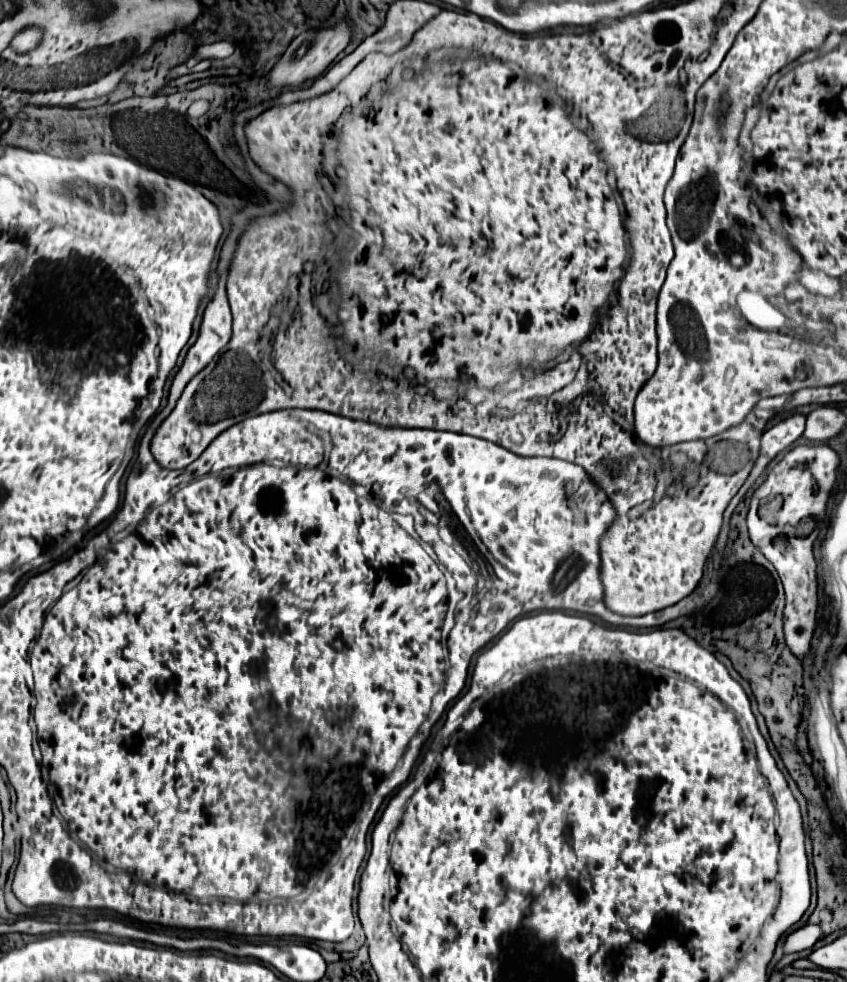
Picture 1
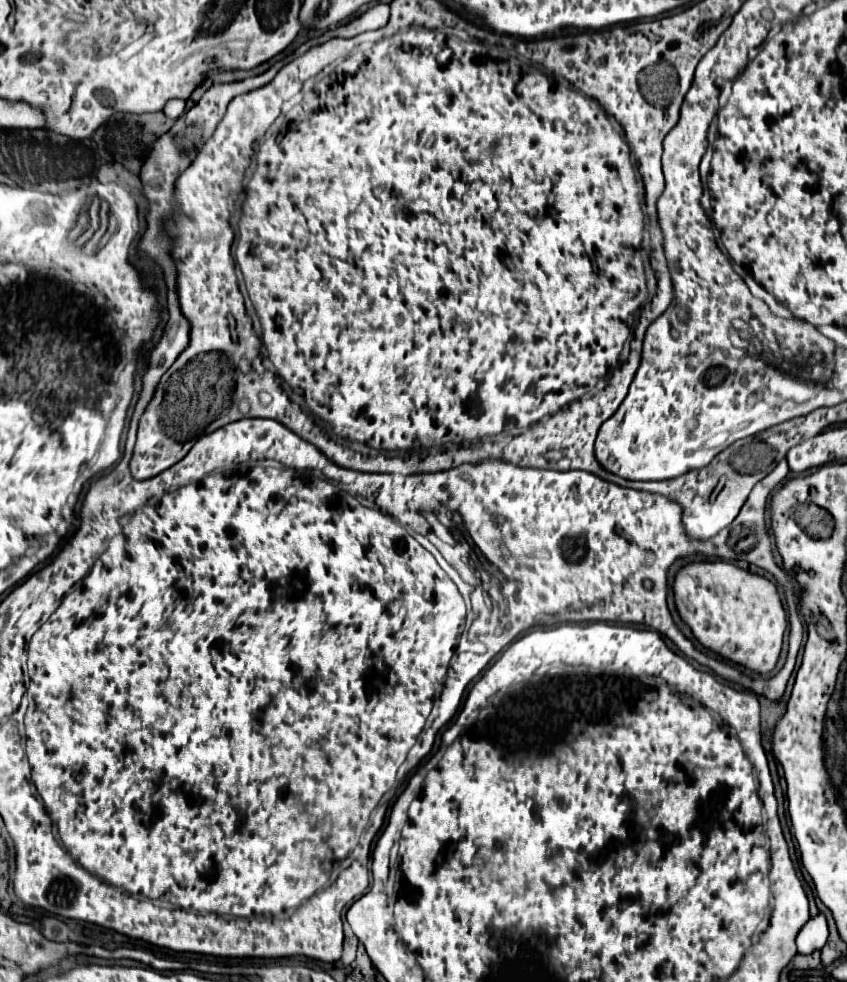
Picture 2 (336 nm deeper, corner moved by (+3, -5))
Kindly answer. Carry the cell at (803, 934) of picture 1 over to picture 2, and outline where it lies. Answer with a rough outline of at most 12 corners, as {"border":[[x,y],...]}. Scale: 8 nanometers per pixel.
{"border":[[822,913],[810,917],[796,937],[798,953],[824,947],[828,925]]}

